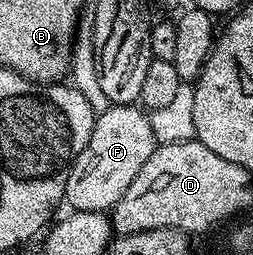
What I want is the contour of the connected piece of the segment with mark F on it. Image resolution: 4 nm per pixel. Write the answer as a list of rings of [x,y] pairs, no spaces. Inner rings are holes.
[[[114,105],[102,110],[93,122],[87,147],[70,162],[65,201],[75,211],[108,212],[123,197],[131,180],[151,157],[157,146],[148,114],[138,106]]]

